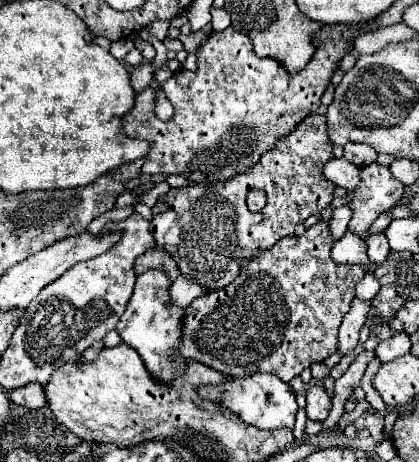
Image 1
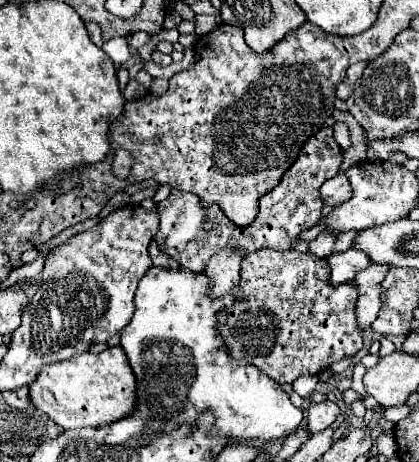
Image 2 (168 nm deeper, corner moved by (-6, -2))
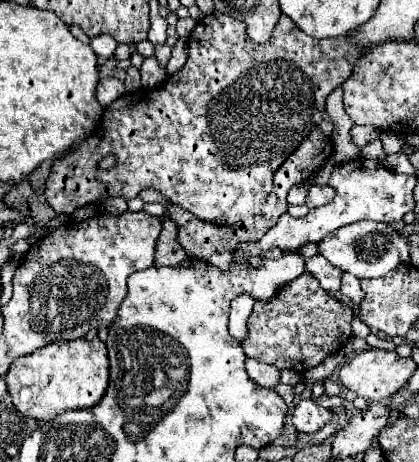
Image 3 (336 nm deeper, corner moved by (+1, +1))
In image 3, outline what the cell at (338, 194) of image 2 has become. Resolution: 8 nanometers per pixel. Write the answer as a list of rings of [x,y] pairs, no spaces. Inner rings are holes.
[[[310,186],[308,194],[306,194],[306,206],[308,208],[318,208],[318,206],[324,206],[332,200],[334,192],[332,188],[326,188],[326,186]]]

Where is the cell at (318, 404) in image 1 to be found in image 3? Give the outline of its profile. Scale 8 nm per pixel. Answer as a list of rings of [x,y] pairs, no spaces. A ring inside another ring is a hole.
[[[302,398],[294,404],[292,412],[292,424],[298,432],[318,432],[332,420],[332,414],[318,406],[312,398]]]

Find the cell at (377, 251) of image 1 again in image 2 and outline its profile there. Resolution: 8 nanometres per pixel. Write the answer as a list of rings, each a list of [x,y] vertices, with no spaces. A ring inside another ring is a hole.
[[[371,263],[369,267],[365,267],[357,277],[355,283],[359,287],[359,297],[357,297],[357,305],[355,305],[355,317],[357,317],[357,327],[361,331],[369,329],[371,323],[375,321],[381,301],[381,281],[385,279],[389,271],[389,265],[381,265],[381,263]]]

